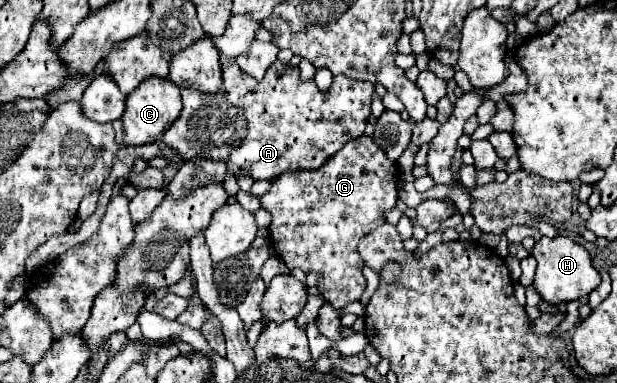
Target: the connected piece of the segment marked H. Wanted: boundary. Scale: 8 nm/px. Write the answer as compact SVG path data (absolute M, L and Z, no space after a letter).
M555 236L555 238L541 238L537 240L531 256L537 260L537 274L535 274L535 288L543 300L549 304L557 302L571 302L589 294L593 288L599 286L599 272L595 270L589 252L571 240L569 236Z

